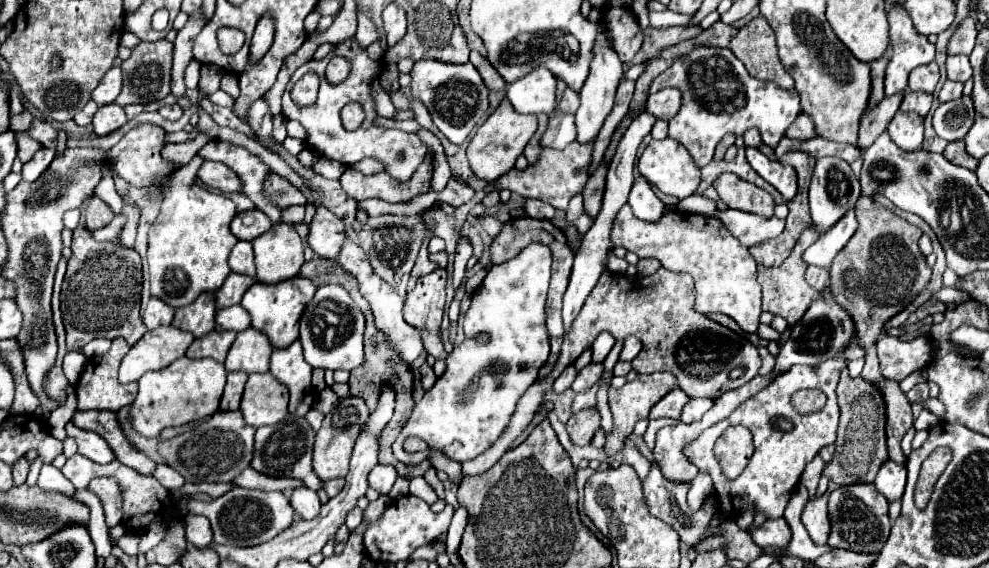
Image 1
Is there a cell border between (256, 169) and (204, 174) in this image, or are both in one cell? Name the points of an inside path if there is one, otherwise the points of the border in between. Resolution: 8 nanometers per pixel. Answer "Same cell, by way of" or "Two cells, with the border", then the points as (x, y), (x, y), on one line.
Two cells, with the border (205, 160), (221, 162), (227, 165), (227, 167), (233, 169), (233, 171), (237, 173), (237, 175), (241, 178), (241, 181), (243, 182), (242, 192)

